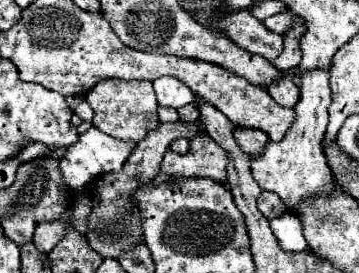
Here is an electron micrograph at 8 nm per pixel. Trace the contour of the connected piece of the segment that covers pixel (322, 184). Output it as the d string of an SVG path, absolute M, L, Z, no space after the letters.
M329 68L307 70L301 76L301 98L297 102L297 118L293 126L287 130L281 142L267 142L265 152L251 162L251 172L255 182L263 190L277 192L281 200L287 204L291 212L299 200L311 194L329 192L335 186L333 172L327 164L327 158L321 148L321 140L327 128L327 108L331 104L331 88L329 88Z

